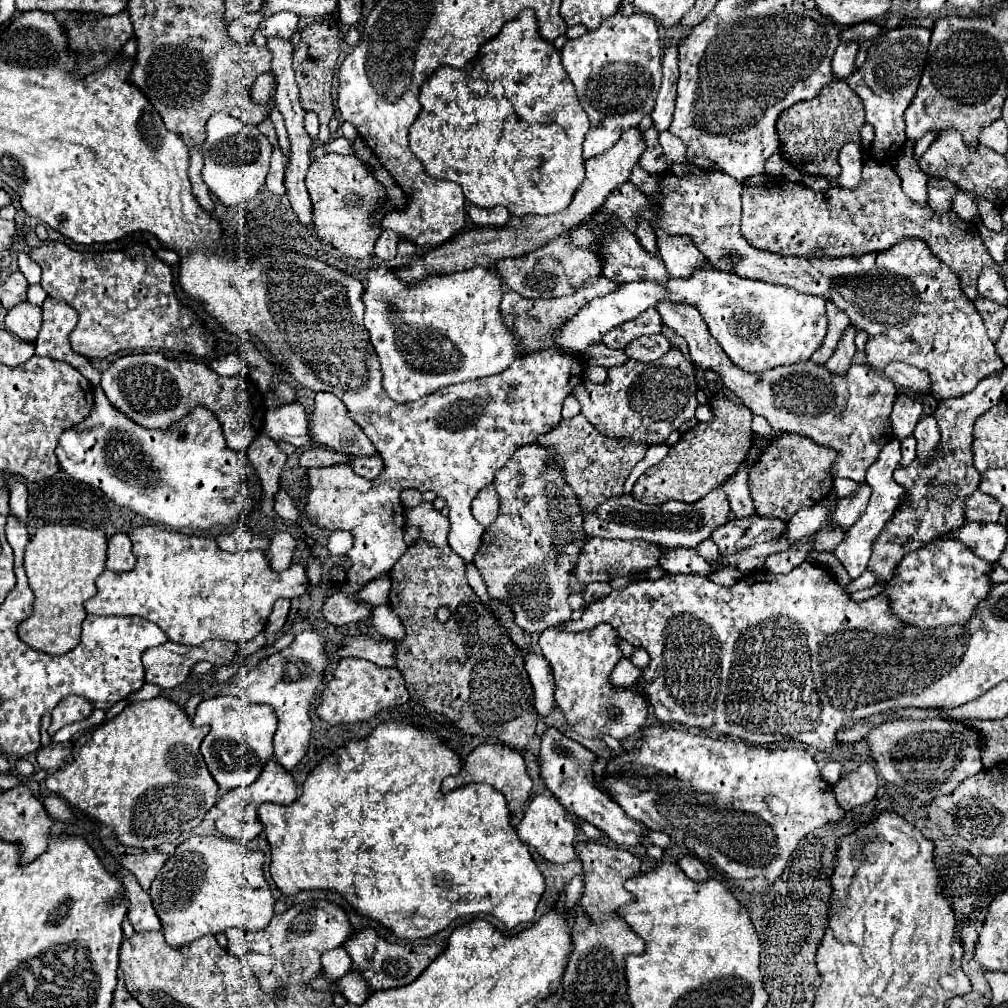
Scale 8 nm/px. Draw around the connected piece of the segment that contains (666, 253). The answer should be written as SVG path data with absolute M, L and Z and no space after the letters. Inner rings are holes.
M654 227L658 241L658 255L664 261L670 277L688 277L700 269L706 259L688 235L670 235L662 227Z

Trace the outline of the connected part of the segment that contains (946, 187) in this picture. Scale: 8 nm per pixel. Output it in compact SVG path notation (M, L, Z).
M928 179L928 205L934 211L948 211L952 197L956 193L962 193L958 187L952 187L952 183L944 183L944 179Z

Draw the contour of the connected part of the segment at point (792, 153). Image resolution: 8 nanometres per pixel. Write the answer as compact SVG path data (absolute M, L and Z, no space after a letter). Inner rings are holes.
M834 81L826 85L812 101L800 101L782 111L776 121L776 131L782 145L782 155L794 169L836 179L840 175L838 151L850 141L860 141L862 125L864 109L858 95L854 95L844 81Z

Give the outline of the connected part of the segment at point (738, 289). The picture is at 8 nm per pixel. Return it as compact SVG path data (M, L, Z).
M704 269L696 271L688 279L668 279L666 283L636 281L620 285L616 291L596 297L592 303L582 307L574 319L560 327L554 343L570 353L582 355L586 347L600 341L606 331L624 321L636 319L642 311L656 307L660 301L694 305L702 313L710 335L718 341L730 361L752 373L810 359L810 355L824 341L828 327L826 305L822 297L804 295L784 285L742 279L732 273Z

